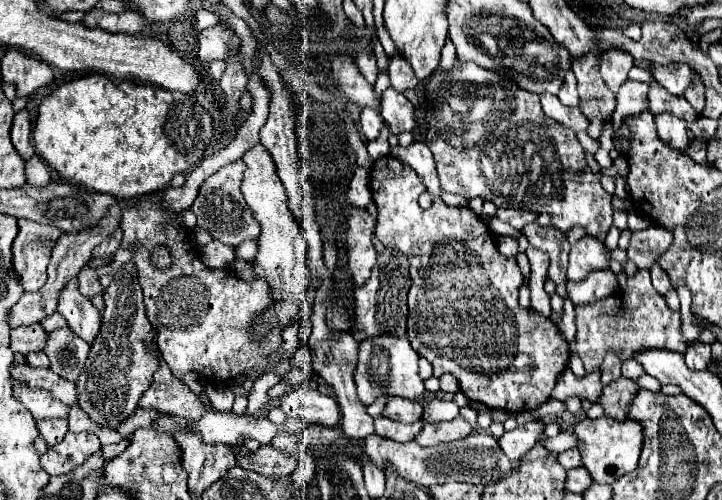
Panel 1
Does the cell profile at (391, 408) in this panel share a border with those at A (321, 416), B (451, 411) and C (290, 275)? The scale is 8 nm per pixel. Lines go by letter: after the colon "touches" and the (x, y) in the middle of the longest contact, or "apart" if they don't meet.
A: apart
B: touches (422, 411)
C: apart

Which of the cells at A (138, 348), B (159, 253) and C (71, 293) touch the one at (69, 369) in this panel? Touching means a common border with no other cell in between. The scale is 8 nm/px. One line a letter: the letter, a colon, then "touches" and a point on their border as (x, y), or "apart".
A: touches (84, 363)
B: apart
C: touches (78, 335)

